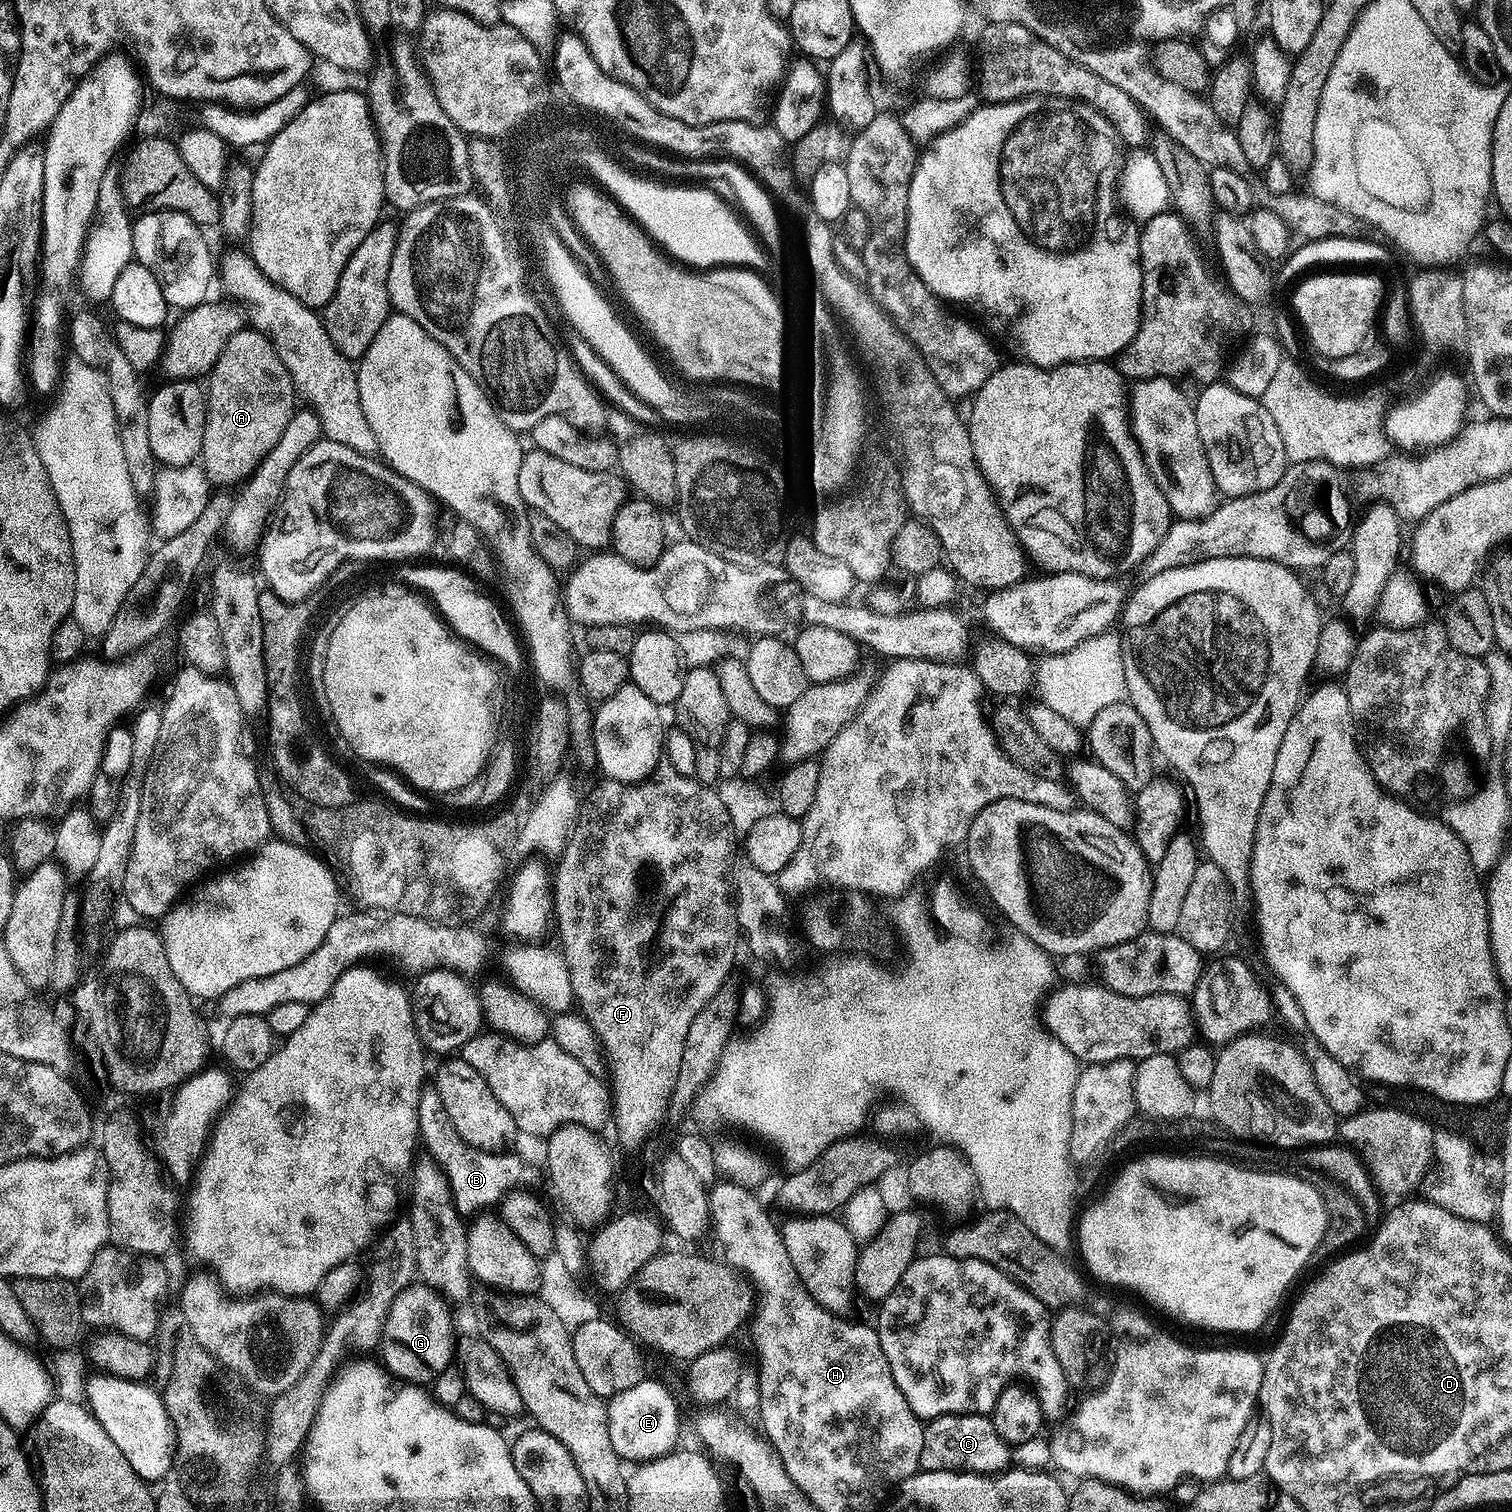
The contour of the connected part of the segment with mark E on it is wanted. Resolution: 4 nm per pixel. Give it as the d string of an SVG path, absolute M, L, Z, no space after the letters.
M652 1378L622 1390L622 1394L607 1401L610 1443L625 1462L647 1462L666 1456L677 1447L676 1439L680 1436L680 1408L672 1397L672 1392L664 1384Z

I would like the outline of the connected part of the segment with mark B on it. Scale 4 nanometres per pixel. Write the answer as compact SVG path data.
M432 1082L425 1083L424 1089L420 1091L418 1130L423 1151L438 1162L438 1166L446 1174L456 1209L460 1213L476 1214L481 1210L491 1209L488 1208L491 1204L492 1207L499 1205L505 1194L521 1183L520 1175L526 1170L526 1164L515 1154L483 1152L467 1144L462 1134L454 1130L454 1122L450 1122L450 1114L446 1114L446 1106L442 1106L442 1094L438 1094L435 1083Z

